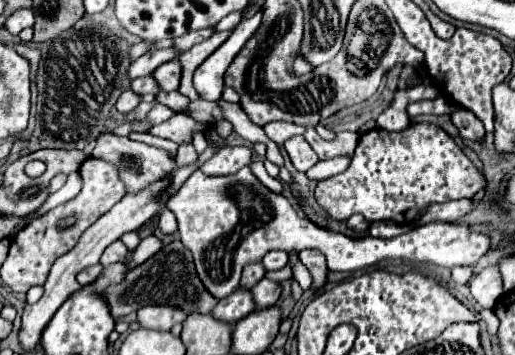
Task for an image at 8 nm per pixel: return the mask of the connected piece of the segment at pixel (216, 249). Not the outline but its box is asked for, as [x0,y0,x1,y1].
[166,165,490,299]

